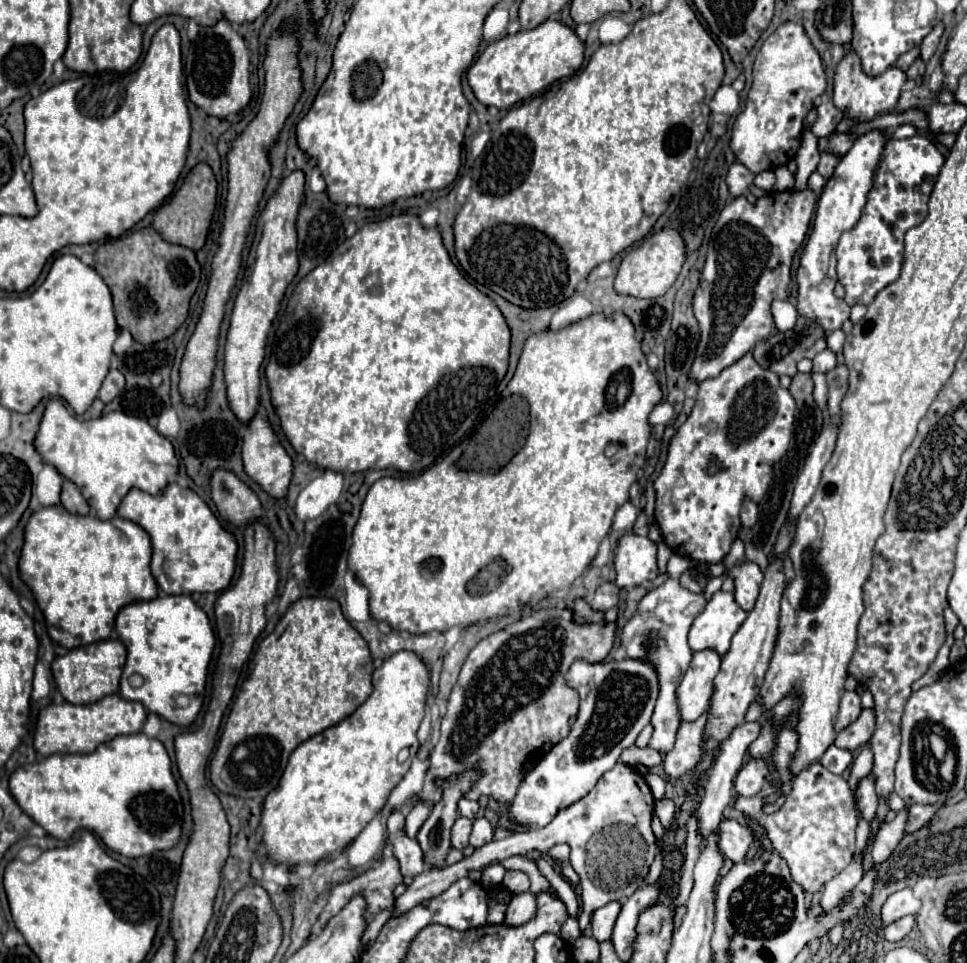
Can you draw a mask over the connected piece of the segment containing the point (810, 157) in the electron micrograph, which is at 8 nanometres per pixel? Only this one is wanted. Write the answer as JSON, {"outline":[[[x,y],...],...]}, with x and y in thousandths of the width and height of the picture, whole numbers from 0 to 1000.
{"outline":[[[839,114],[837,120],[835,120],[835,135],[830,137],[830,147],[828,147],[828,154],[822,162],[822,168],[824,168],[822,197],[832,197],[835,195],[835,185],[843,179],[843,174],[847,170],[845,143],[839,139],[839,127],[843,127],[843,114]]]}

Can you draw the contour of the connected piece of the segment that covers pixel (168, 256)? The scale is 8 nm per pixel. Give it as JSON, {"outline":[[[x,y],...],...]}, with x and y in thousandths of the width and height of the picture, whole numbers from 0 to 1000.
{"outline":[[[156,235],[104,253],[98,262],[98,280],[107,287],[117,305],[121,339],[133,343],[146,357],[171,353],[191,334],[195,312],[208,289],[202,262],[171,251]]]}

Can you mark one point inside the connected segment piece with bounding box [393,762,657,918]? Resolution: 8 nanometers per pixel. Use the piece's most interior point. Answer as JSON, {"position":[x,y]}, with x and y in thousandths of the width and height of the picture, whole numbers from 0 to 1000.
{"position":[630,864]}

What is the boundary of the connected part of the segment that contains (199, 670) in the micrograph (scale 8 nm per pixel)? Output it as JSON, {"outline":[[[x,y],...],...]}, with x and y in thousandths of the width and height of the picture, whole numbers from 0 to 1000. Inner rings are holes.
{"outline":[[[166,617],[158,623],[144,623],[127,629],[119,642],[119,656],[131,673],[123,721],[129,727],[146,729],[152,737],[179,752],[195,754],[210,733],[214,694],[222,673],[222,660],[214,638],[193,617]],[[138,698],[148,702],[144,714],[131,708]],[[185,723],[193,723],[195,729],[191,733],[183,731]]]}

